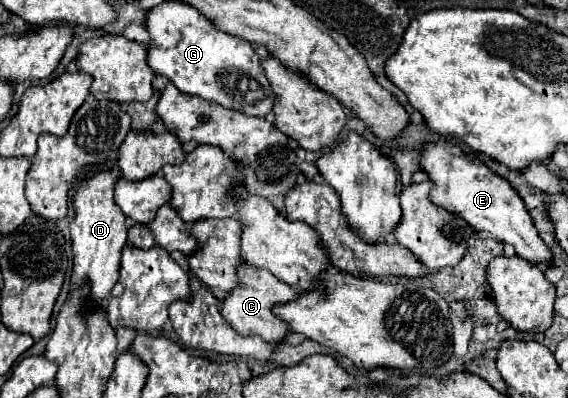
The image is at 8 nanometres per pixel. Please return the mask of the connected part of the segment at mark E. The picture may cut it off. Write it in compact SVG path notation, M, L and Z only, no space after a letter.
M438 140L426 142L424 150L420 152L420 168L434 184L430 190L430 200L436 206L446 208L448 212L464 218L476 232L490 232L496 240L512 244L520 258L532 264L550 264L552 252L538 236L532 218L524 206L524 200L508 184L508 180L492 172L482 160L462 152L458 144Z

